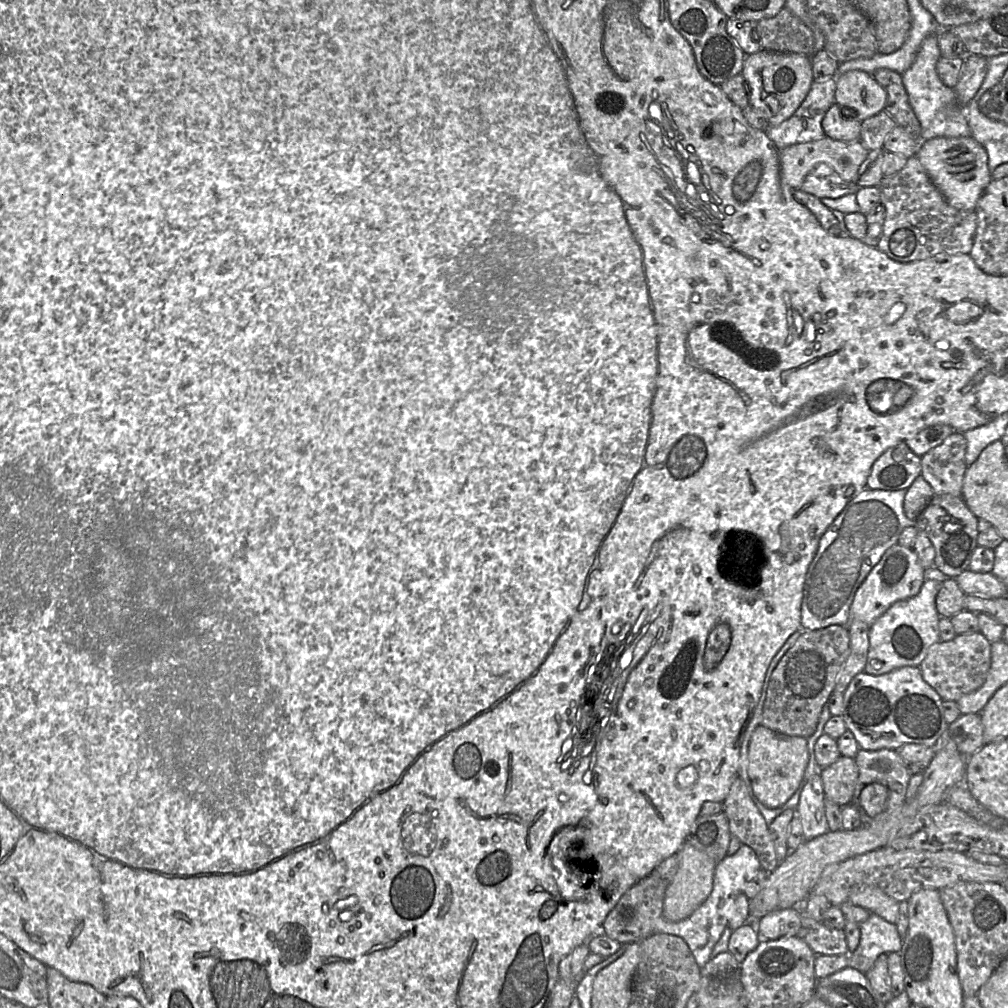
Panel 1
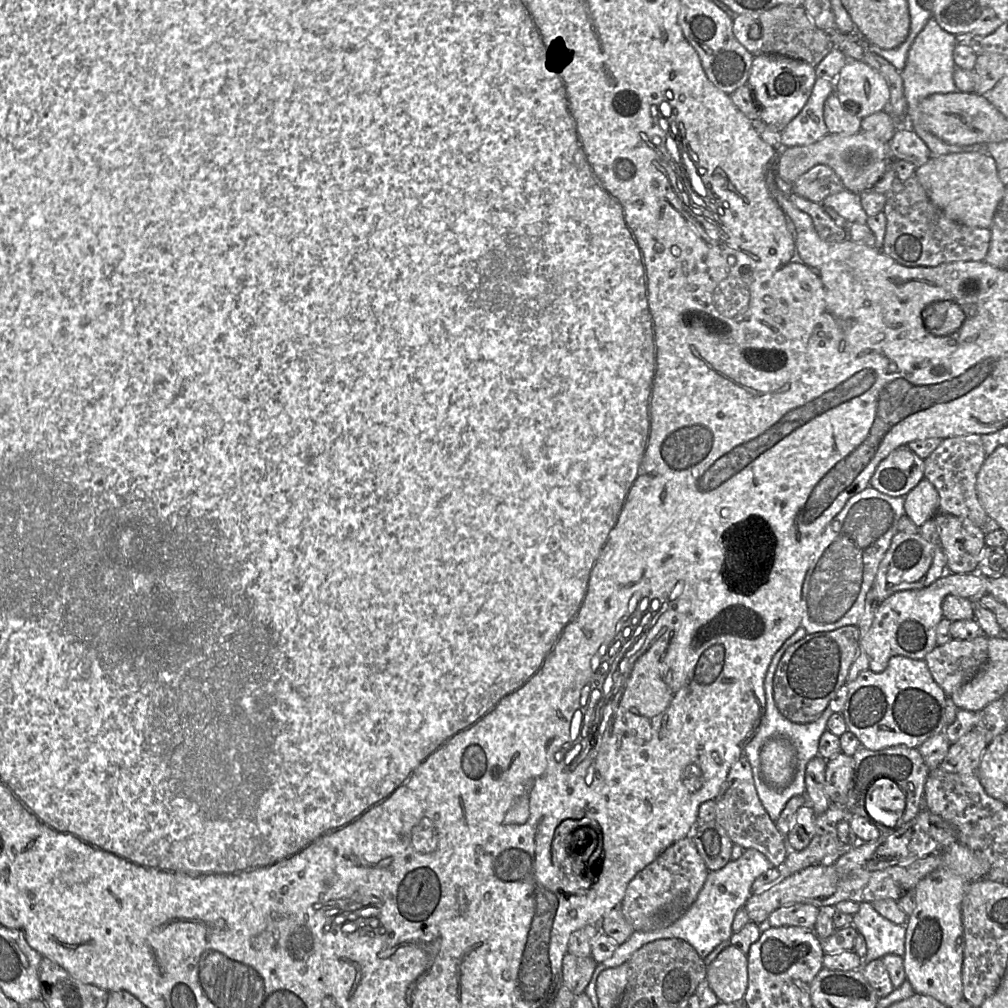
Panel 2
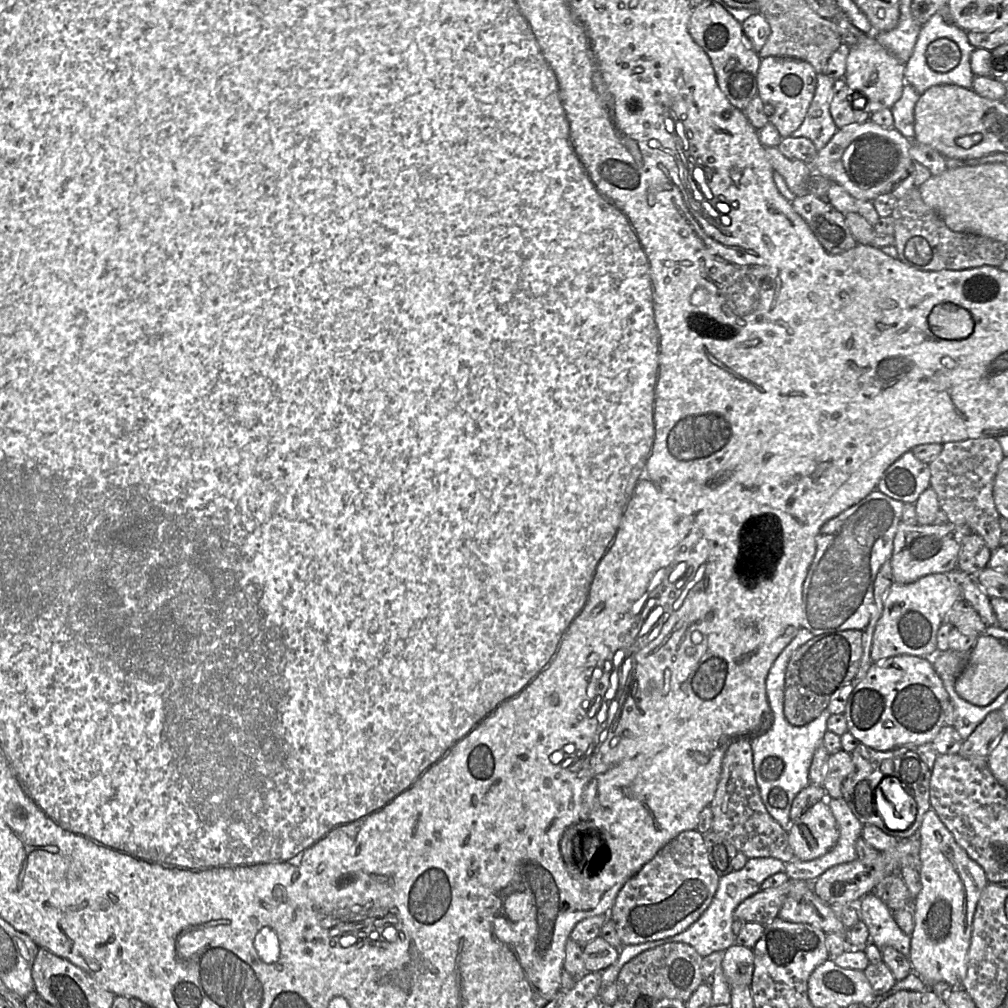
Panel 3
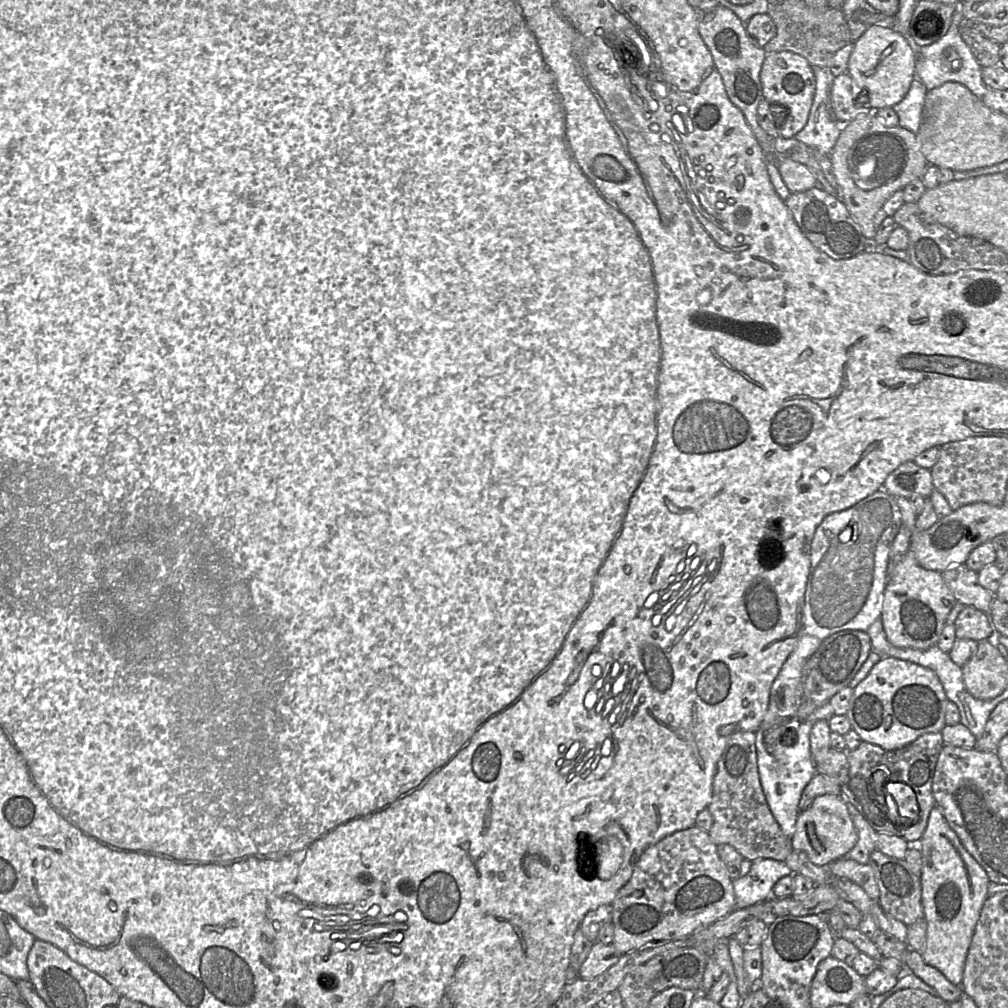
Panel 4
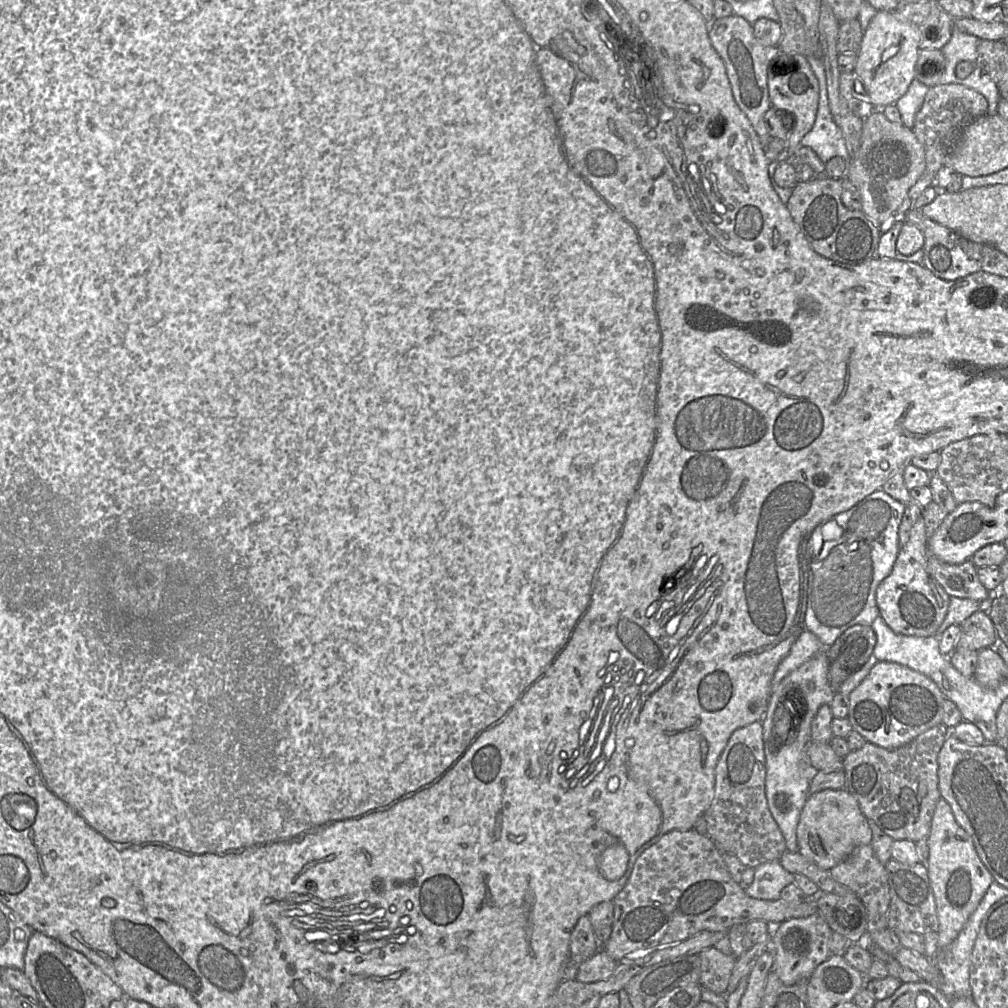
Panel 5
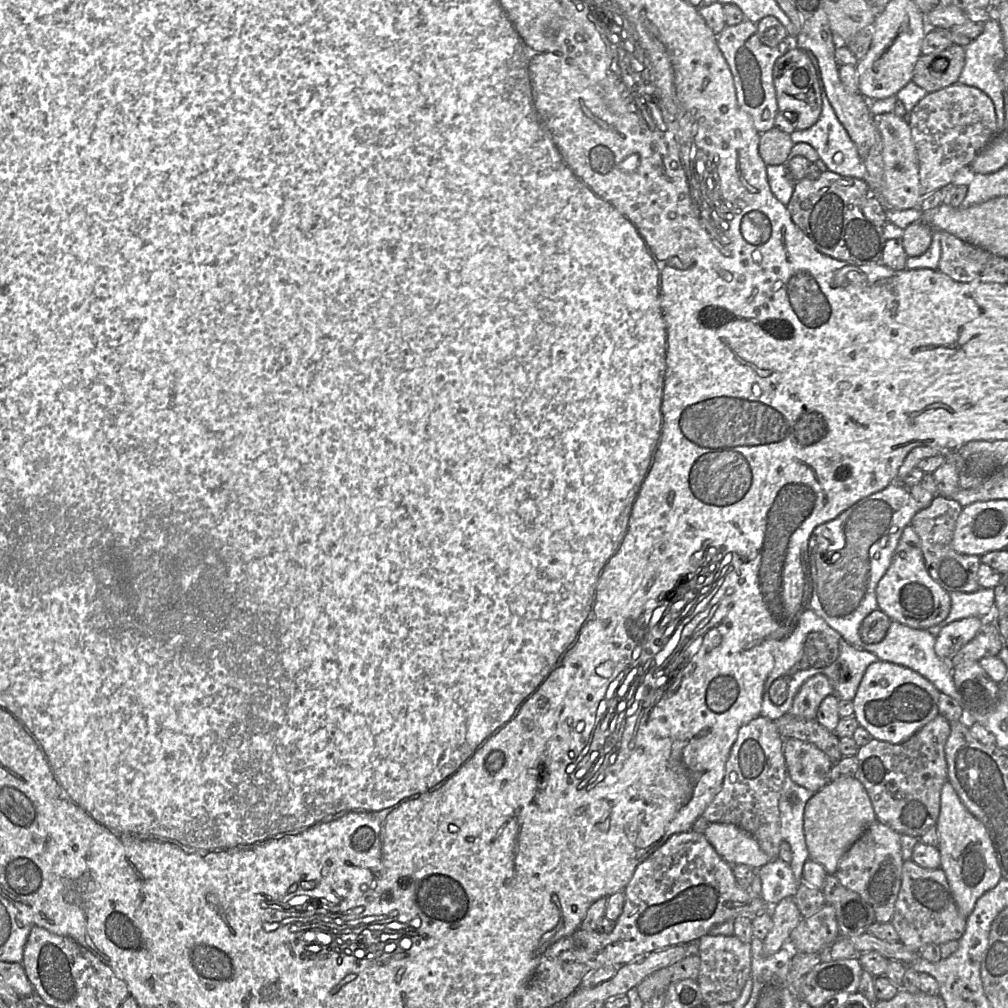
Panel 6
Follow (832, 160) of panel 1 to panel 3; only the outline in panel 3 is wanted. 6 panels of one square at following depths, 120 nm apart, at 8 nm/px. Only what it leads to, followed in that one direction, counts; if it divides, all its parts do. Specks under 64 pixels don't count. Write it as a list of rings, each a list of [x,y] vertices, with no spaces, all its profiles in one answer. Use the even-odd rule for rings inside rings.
[[[866,120],[838,129],[808,165],[811,173],[829,178],[855,199],[872,202],[878,196],[888,194],[894,185],[913,172],[914,161],[909,153],[912,141],[894,127],[883,128]]]

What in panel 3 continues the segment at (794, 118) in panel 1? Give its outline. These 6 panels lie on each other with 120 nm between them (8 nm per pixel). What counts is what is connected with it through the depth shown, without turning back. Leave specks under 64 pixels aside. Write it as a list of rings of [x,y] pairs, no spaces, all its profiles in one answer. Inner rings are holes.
[[[817,74],[817,86],[803,123],[791,136],[810,139],[817,150],[823,148],[838,130],[830,113],[834,81]]]

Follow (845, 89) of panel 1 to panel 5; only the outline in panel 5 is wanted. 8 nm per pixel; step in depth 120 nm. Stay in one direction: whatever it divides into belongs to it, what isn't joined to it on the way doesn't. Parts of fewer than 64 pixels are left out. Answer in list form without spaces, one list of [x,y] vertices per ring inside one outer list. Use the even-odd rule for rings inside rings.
[[[877,11],[864,31],[853,70],[864,86],[864,100],[872,103],[875,110],[895,104],[915,78],[919,51],[918,24],[903,22],[892,11]]]

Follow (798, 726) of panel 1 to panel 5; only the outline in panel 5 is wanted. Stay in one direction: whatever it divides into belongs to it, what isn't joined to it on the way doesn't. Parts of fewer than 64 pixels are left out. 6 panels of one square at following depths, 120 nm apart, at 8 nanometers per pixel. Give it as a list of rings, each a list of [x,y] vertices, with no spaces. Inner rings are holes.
[[[857,624],[844,631],[826,648],[829,660],[828,682],[835,692],[868,661],[875,645],[876,634],[871,625]]]

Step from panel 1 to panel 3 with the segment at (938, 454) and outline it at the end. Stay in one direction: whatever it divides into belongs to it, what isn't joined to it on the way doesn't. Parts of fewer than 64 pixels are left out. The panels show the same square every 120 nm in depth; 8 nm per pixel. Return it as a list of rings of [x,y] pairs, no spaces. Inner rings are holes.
[[[994,437],[967,439],[942,444],[941,453],[928,464],[930,487],[935,491],[939,507],[948,521],[965,525],[981,536],[991,551],[1000,546],[1002,529],[1000,514],[993,498],[993,486],[998,466],[1004,458],[1002,448]]]

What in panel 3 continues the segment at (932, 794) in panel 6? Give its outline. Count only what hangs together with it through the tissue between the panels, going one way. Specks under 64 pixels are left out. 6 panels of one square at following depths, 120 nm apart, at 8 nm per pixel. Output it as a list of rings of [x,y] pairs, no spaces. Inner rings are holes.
[[[859,742],[850,754],[853,762],[853,771],[842,785],[842,798],[857,819],[863,825],[874,825],[898,839],[906,838],[916,833],[922,824],[924,814],[931,808],[929,797],[930,778],[938,756],[933,744],[903,745],[888,751],[877,751]],[[885,777],[896,777],[900,782],[912,785],[911,788],[914,790],[912,797],[917,805],[917,814],[914,823],[907,830],[889,830],[879,815],[875,790],[880,781]]]

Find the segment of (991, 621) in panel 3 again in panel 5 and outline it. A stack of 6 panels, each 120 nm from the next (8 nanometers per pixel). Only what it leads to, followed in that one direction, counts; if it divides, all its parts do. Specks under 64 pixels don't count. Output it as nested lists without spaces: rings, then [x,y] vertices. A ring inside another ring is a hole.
[[[928,553],[927,567],[930,574],[950,597],[969,598],[987,604],[992,592],[980,582],[977,567],[971,560],[961,564],[948,564]]]

